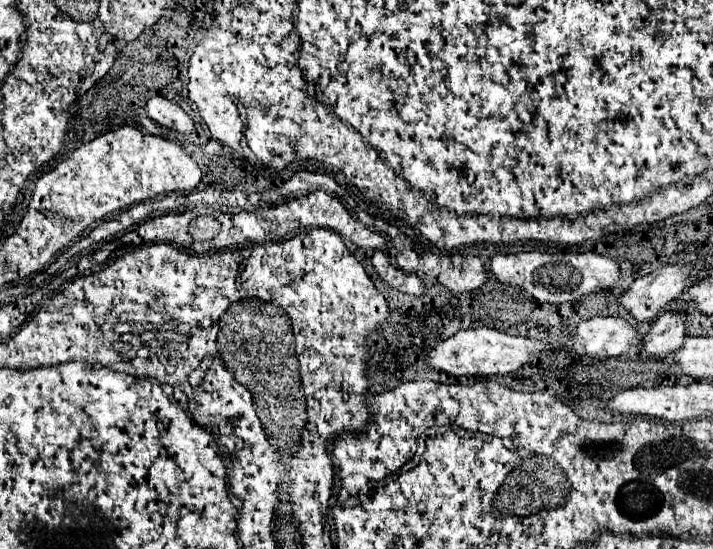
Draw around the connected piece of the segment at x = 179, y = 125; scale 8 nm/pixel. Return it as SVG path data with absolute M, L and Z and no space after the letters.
M162 95L152 97L152 105L146 105L146 113L158 125L162 125L170 131L176 131L178 135L190 135L196 131L194 121L186 115L186 111Z

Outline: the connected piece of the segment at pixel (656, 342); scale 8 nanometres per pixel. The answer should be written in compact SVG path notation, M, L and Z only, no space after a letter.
M662 313L658 315L648 333L642 337L642 347L638 357L662 357L662 353L672 353L682 347L686 339L686 325L680 317L680 313Z

